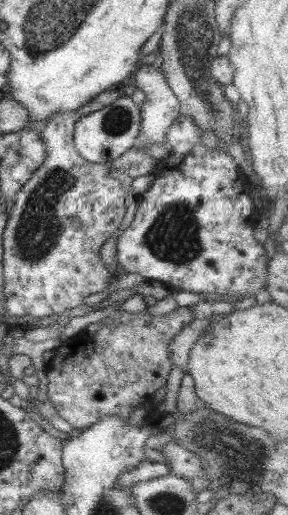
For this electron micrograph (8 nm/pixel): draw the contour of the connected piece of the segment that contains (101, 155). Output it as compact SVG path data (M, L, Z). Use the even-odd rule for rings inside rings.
M122 97L80 120L74 127L74 144L79 155L92 164L116 160L137 144L142 117L140 107L131 97Z

